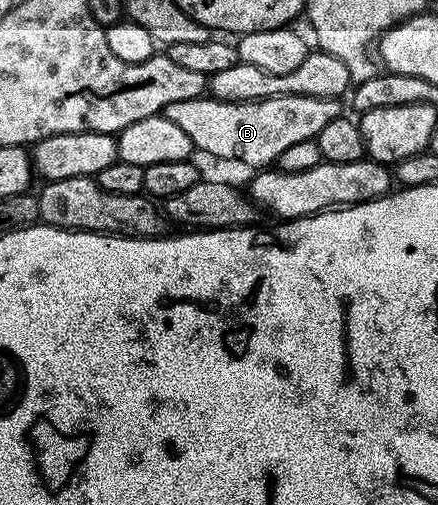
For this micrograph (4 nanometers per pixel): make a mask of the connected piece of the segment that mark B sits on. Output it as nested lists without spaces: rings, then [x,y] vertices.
[[[202,95],[182,102],[170,102],[162,114],[187,134],[197,153],[205,152],[220,160],[241,160],[252,170],[264,170],[275,165],[289,146],[315,140],[327,124],[342,115],[340,106],[340,100],[309,96],[279,96],[239,104]]]

